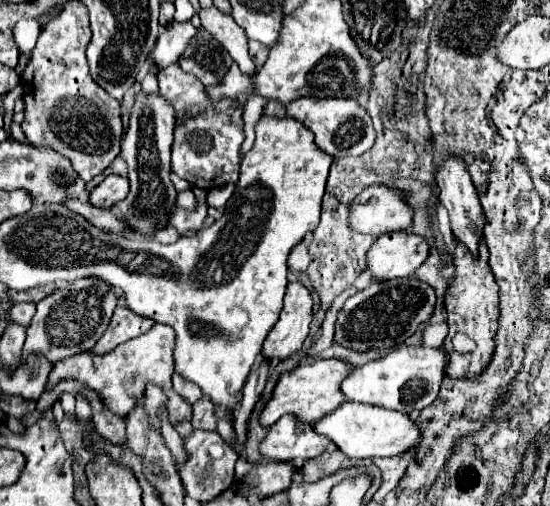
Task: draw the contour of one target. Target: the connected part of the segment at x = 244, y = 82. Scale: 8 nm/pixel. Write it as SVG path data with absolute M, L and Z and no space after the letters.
M233 62L230 71L226 73L224 81L216 87L208 87L208 97L212 101L218 101L220 97L230 97L230 99L238 99L238 101L246 101L246 93L250 91L250 77L242 75L236 62Z

